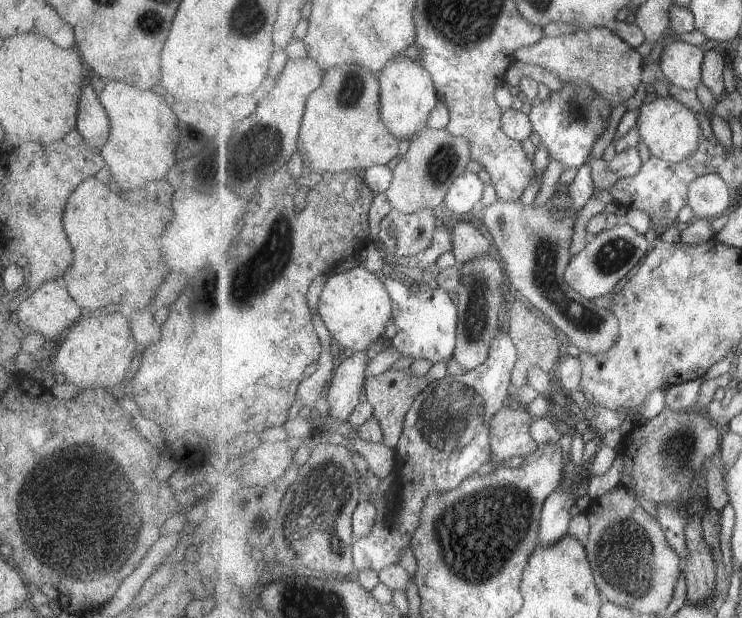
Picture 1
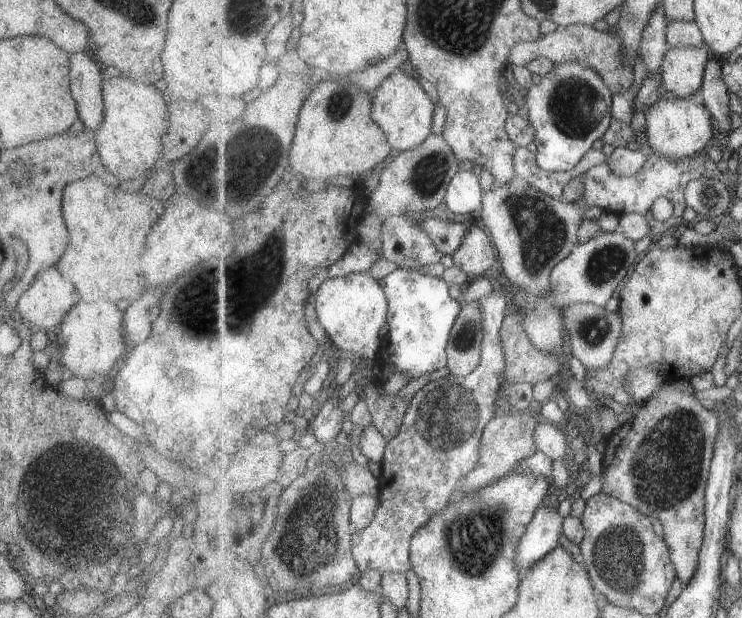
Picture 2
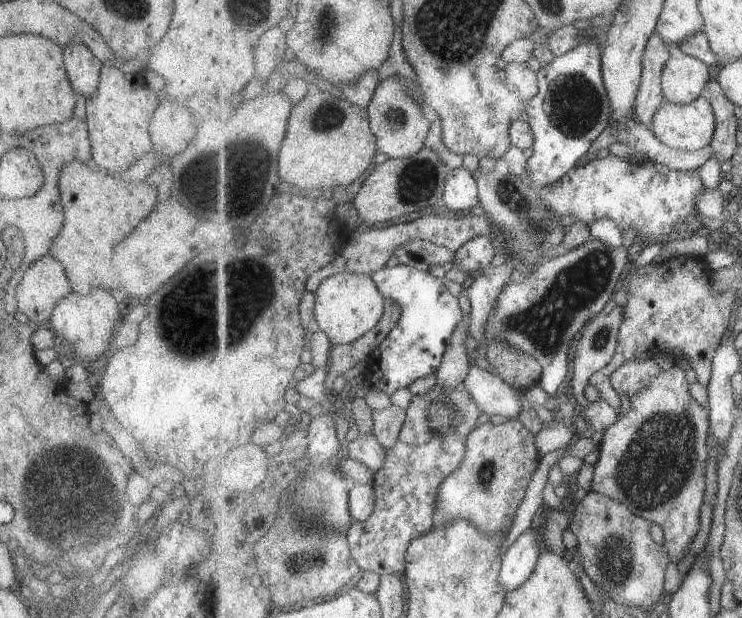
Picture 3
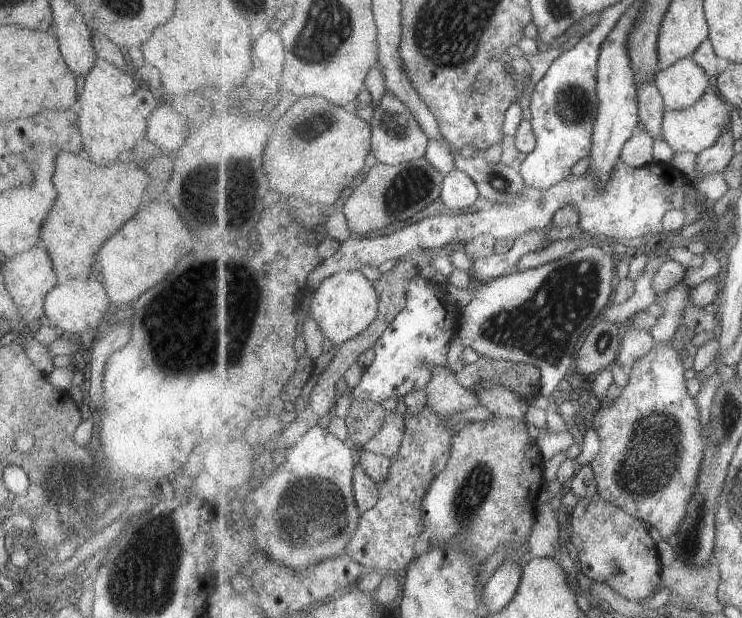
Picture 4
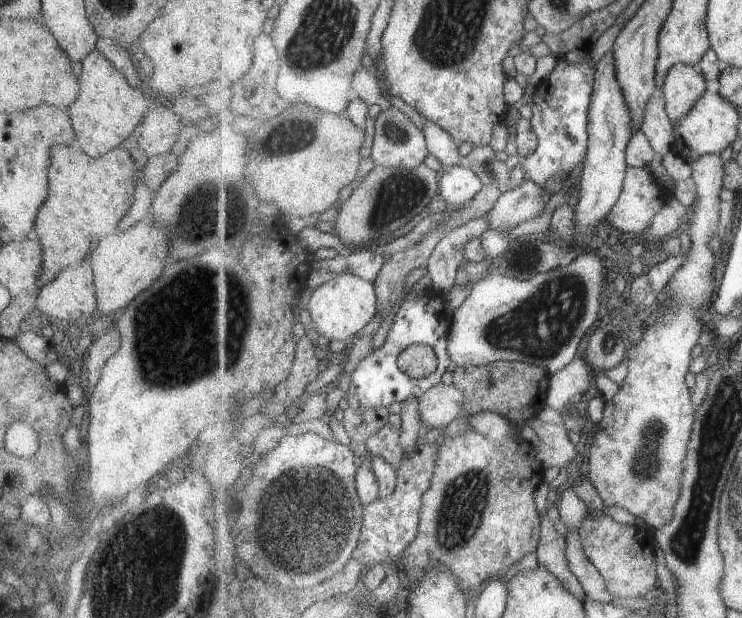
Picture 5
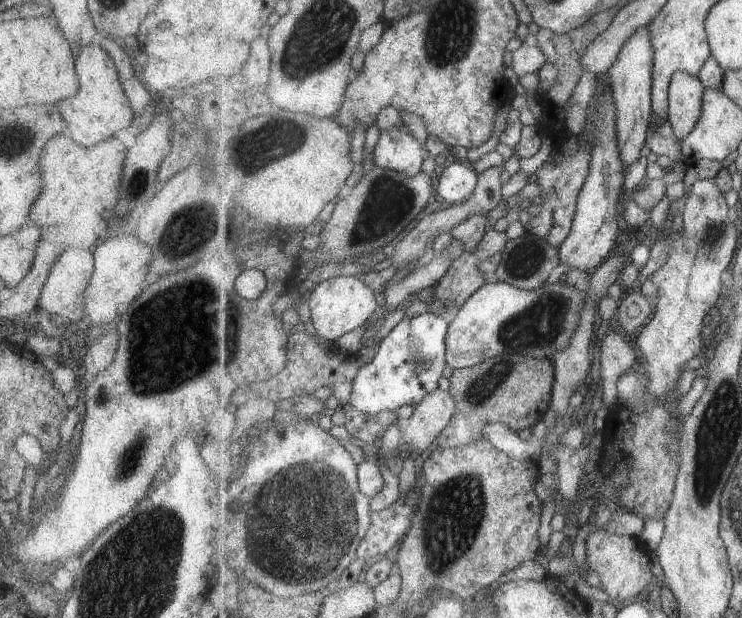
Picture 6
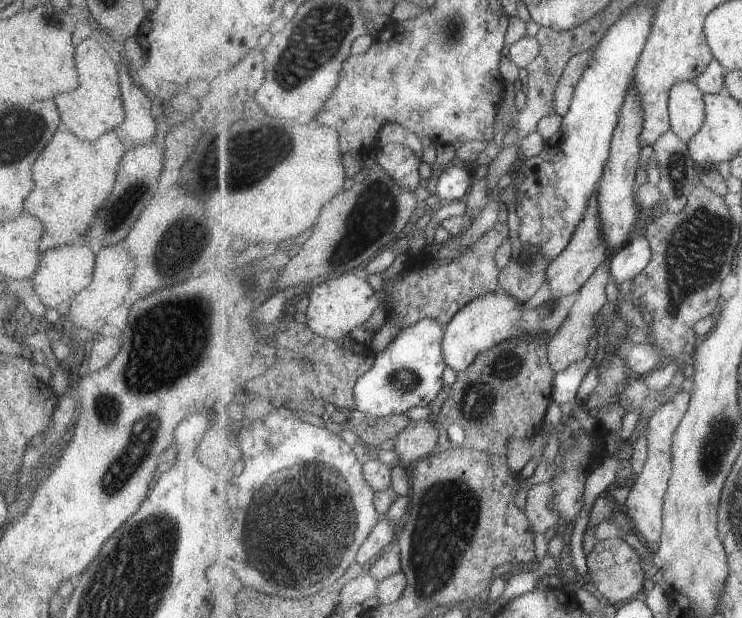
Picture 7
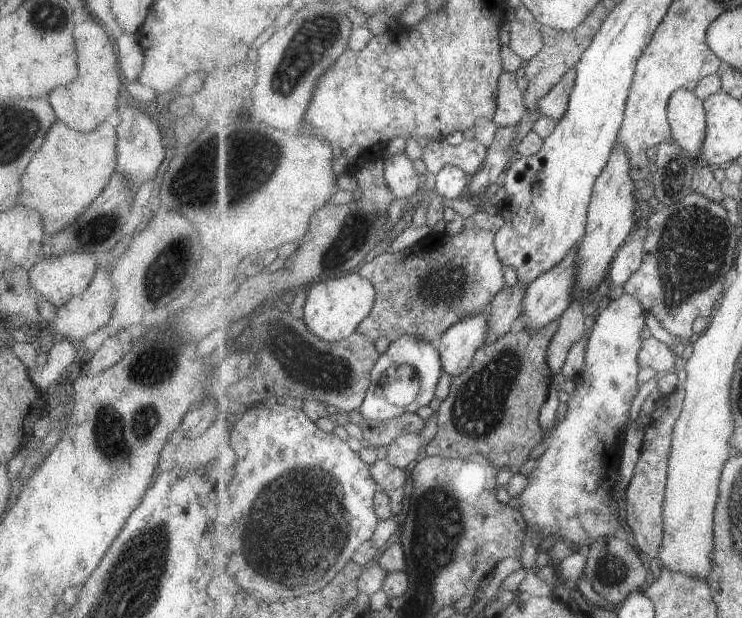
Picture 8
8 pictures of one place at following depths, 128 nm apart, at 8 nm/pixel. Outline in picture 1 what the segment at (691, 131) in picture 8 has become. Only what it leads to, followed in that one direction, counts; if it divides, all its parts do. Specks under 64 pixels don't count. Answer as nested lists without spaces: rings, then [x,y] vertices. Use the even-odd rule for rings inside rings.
[[[674,37],[667,42],[659,66],[673,85],[683,90],[697,91],[703,80],[705,54],[717,45],[717,41],[706,39],[703,44],[695,46]]]

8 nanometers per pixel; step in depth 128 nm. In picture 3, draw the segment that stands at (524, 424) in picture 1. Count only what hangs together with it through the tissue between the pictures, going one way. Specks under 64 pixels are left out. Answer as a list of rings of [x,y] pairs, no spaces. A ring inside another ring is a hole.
[[[516,418],[502,424],[488,421],[475,428],[467,440],[468,454],[463,465],[444,481],[438,495],[438,508],[447,518],[444,524],[469,518],[484,533],[507,534],[541,457],[536,444],[539,438]]]

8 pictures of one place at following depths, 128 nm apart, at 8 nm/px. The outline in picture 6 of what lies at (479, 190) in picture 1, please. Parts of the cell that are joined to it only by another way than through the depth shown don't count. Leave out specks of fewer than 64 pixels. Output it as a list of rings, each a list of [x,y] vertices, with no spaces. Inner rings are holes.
[[[465,162],[448,163],[436,176],[436,198],[451,205],[462,203],[476,192],[480,175]]]

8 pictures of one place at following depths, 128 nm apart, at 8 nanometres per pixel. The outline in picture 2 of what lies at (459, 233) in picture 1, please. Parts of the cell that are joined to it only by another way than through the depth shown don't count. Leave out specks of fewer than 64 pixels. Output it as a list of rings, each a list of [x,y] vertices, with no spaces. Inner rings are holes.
[[[472,224],[460,248],[454,253],[454,267],[463,270],[471,278],[481,278],[486,270],[497,266],[496,247],[492,236],[480,224]]]

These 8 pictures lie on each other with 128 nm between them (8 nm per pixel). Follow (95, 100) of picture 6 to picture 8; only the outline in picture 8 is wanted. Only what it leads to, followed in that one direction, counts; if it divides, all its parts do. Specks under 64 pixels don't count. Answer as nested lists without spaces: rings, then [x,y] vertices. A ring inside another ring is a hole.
[[[89,16],[81,24],[75,24],[72,32],[75,41],[77,76],[69,84],[56,86],[49,91],[49,104],[55,116],[69,128],[79,130],[80,133],[93,132],[101,123],[105,122],[116,110],[118,92],[121,86],[121,75],[117,70],[117,55],[113,37],[102,24]]]

